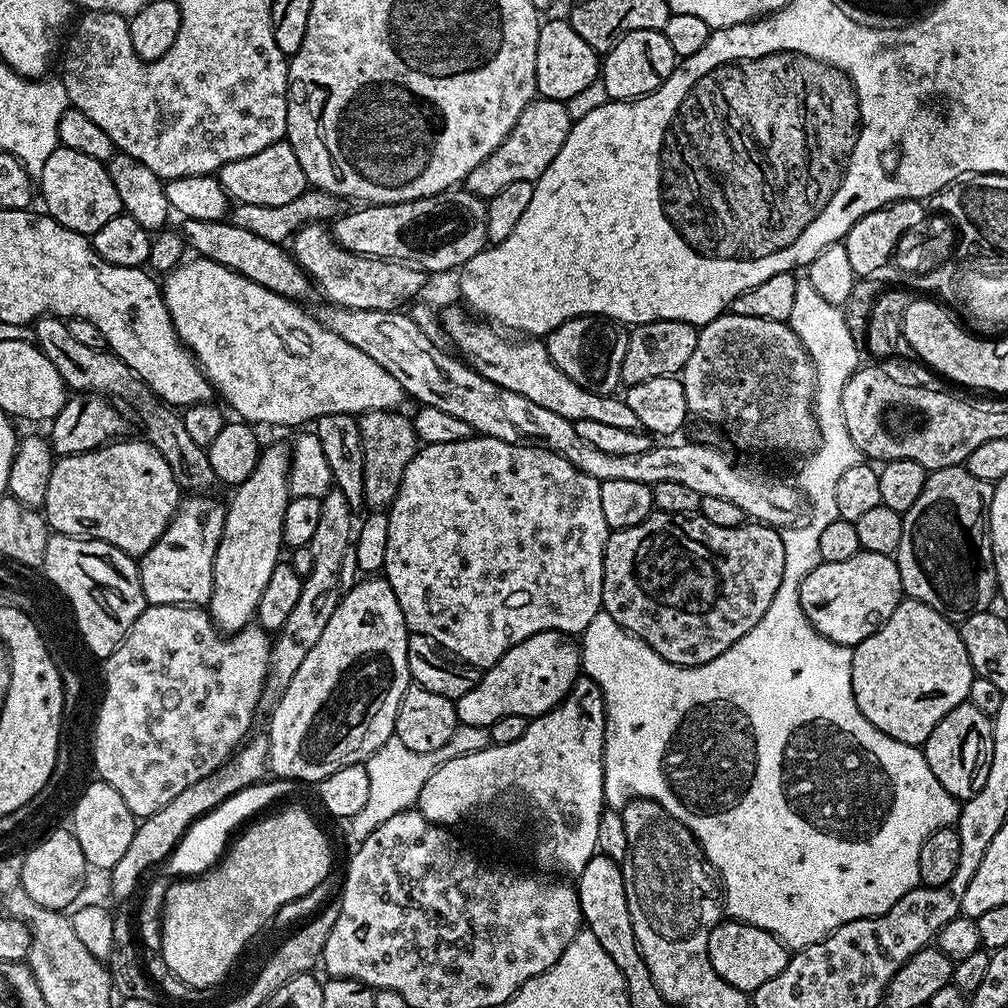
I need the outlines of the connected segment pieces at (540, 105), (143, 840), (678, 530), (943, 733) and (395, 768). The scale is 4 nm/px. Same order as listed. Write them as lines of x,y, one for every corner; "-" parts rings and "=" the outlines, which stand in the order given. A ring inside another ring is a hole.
537,98
531,100
518,114
518,122
506,134
502,146
490,154
462,182
463,187
474,193
474,195
487,198
498,194
502,186
510,186
510,182
526,182
527,180
535,181
558,158
558,150
566,146
566,138
570,134
574,121
572,115
568,112
568,105
563,100
545,100
=
264,734
255,736
253,735
246,743
243,743
223,768
217,768
206,778
194,782
194,786
186,786
186,790
182,790
182,794
178,794
178,798
166,802
166,806
162,806
162,810
143,817
137,823
136,833
131,839
130,846
126,849
126,854
123,854
118,863
110,870
112,892
118,899
126,899
135,890
140,875
147,868
152,868
155,864
163,865
167,861
192,823
199,820
201,816
205,816
207,812
213,812
218,805
226,802
226,798
238,794
238,790
261,783
265,779
266,773
269,771
268,738
=
653,511
638,526
617,528
609,535
604,547
604,577
602,578
602,608
614,618
630,634
634,634
642,642
646,642
666,662
681,664
684,668
693,668
699,664
718,658
734,642
738,642
754,626
758,626
758,618
770,610
770,602
774,602
774,594
778,594
778,586
782,586
782,570
786,566
786,546
782,546
780,532
775,528
759,522
745,522
734,526
714,526
714,522
706,522
699,514
666,514
=
967,702
954,706
938,726
928,735
928,741
922,751
930,770
934,770
934,778
942,782
942,786
955,800
969,800
982,785
986,783
986,774
990,774
990,758
992,757
992,722
989,716
982,714
978,706
=
457,723
450,742
446,742
446,746
438,746
438,750
433,752
410,750
395,738
386,741
366,761
370,774
370,798
366,798
366,806
362,806
362,810
358,810
358,814
354,814
350,821
353,841
365,840
375,828
386,822
386,818
394,818
394,814
409,811
415,805
418,794
422,794
426,778
430,778
430,774
434,774
434,770
438,770
442,762
450,762
450,758
462,758
462,754
474,754
478,750
486,750
489,743
489,729
482,726
466,726
462,723

